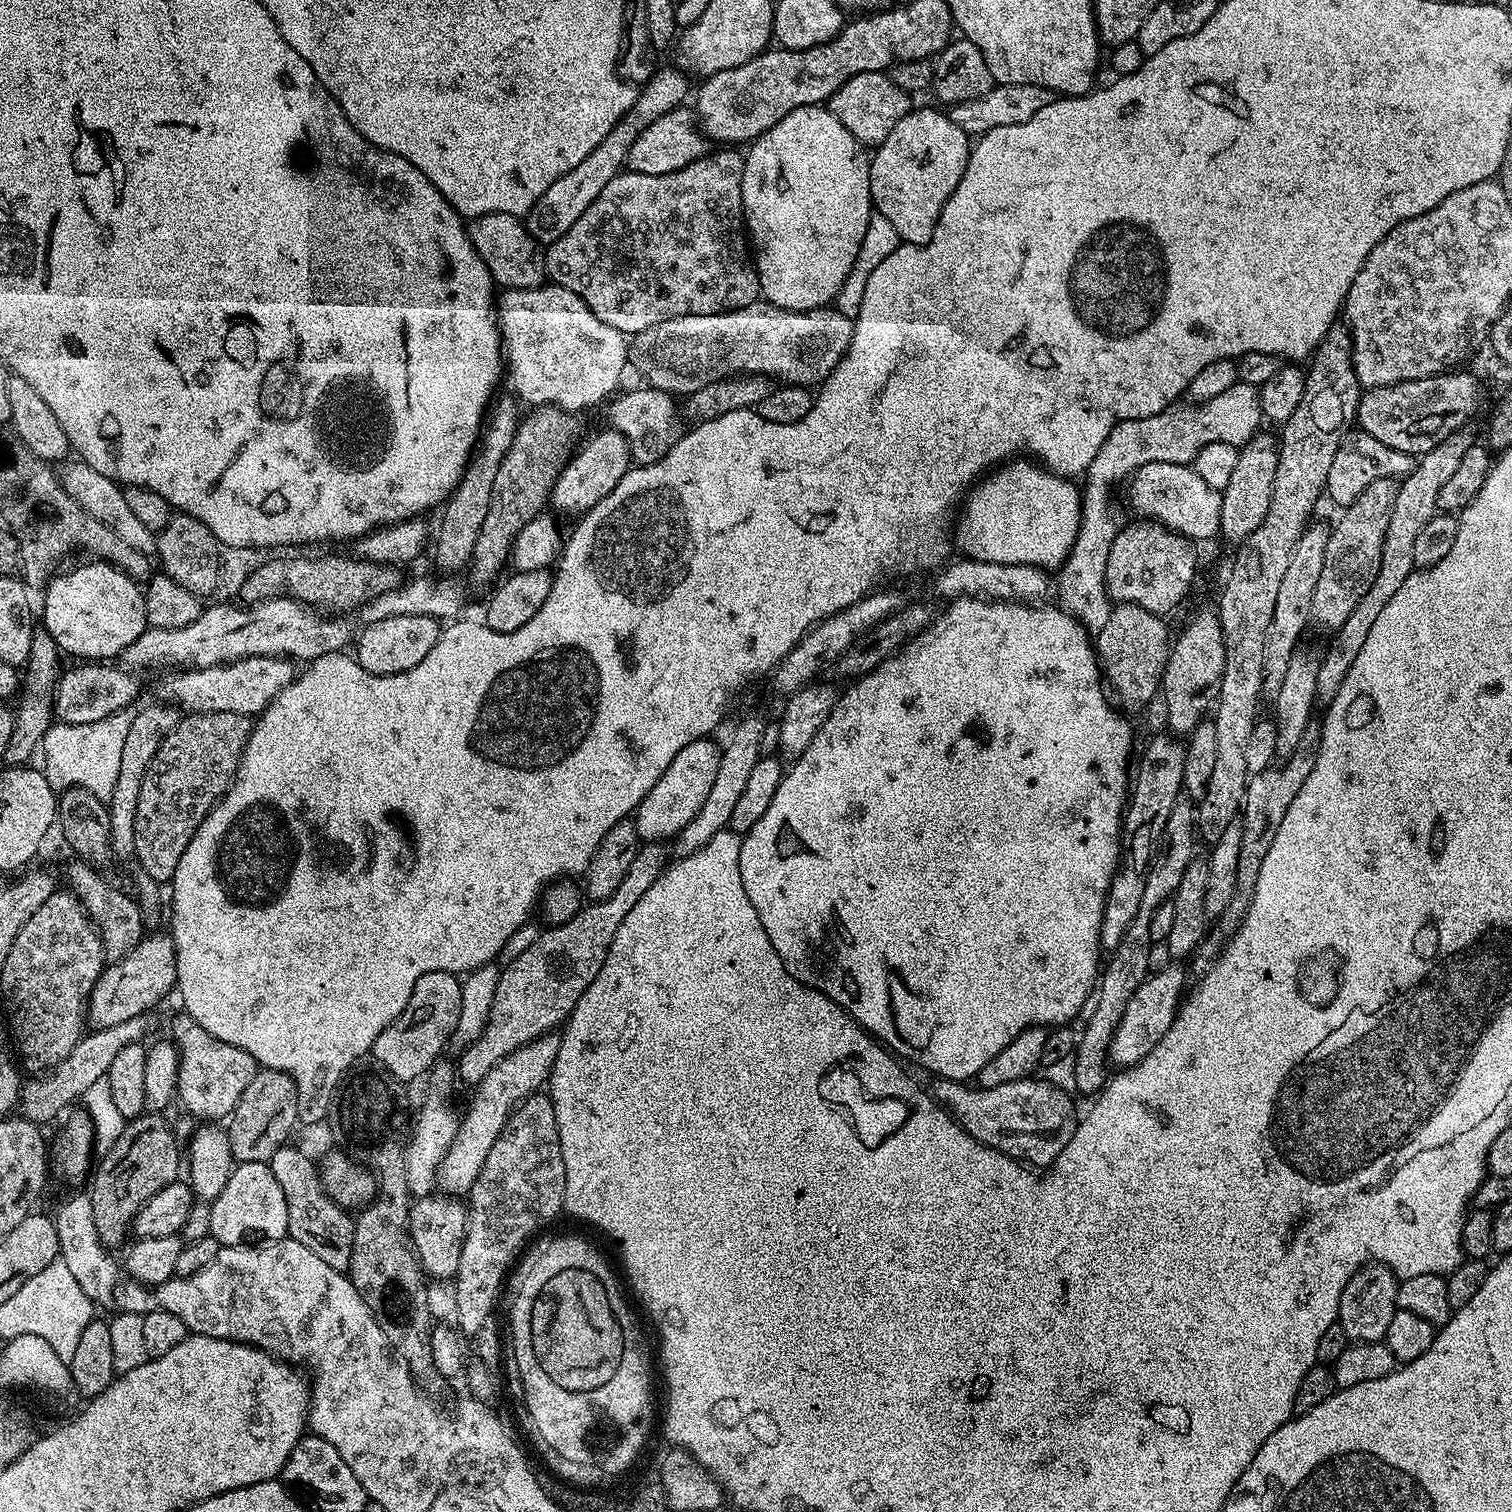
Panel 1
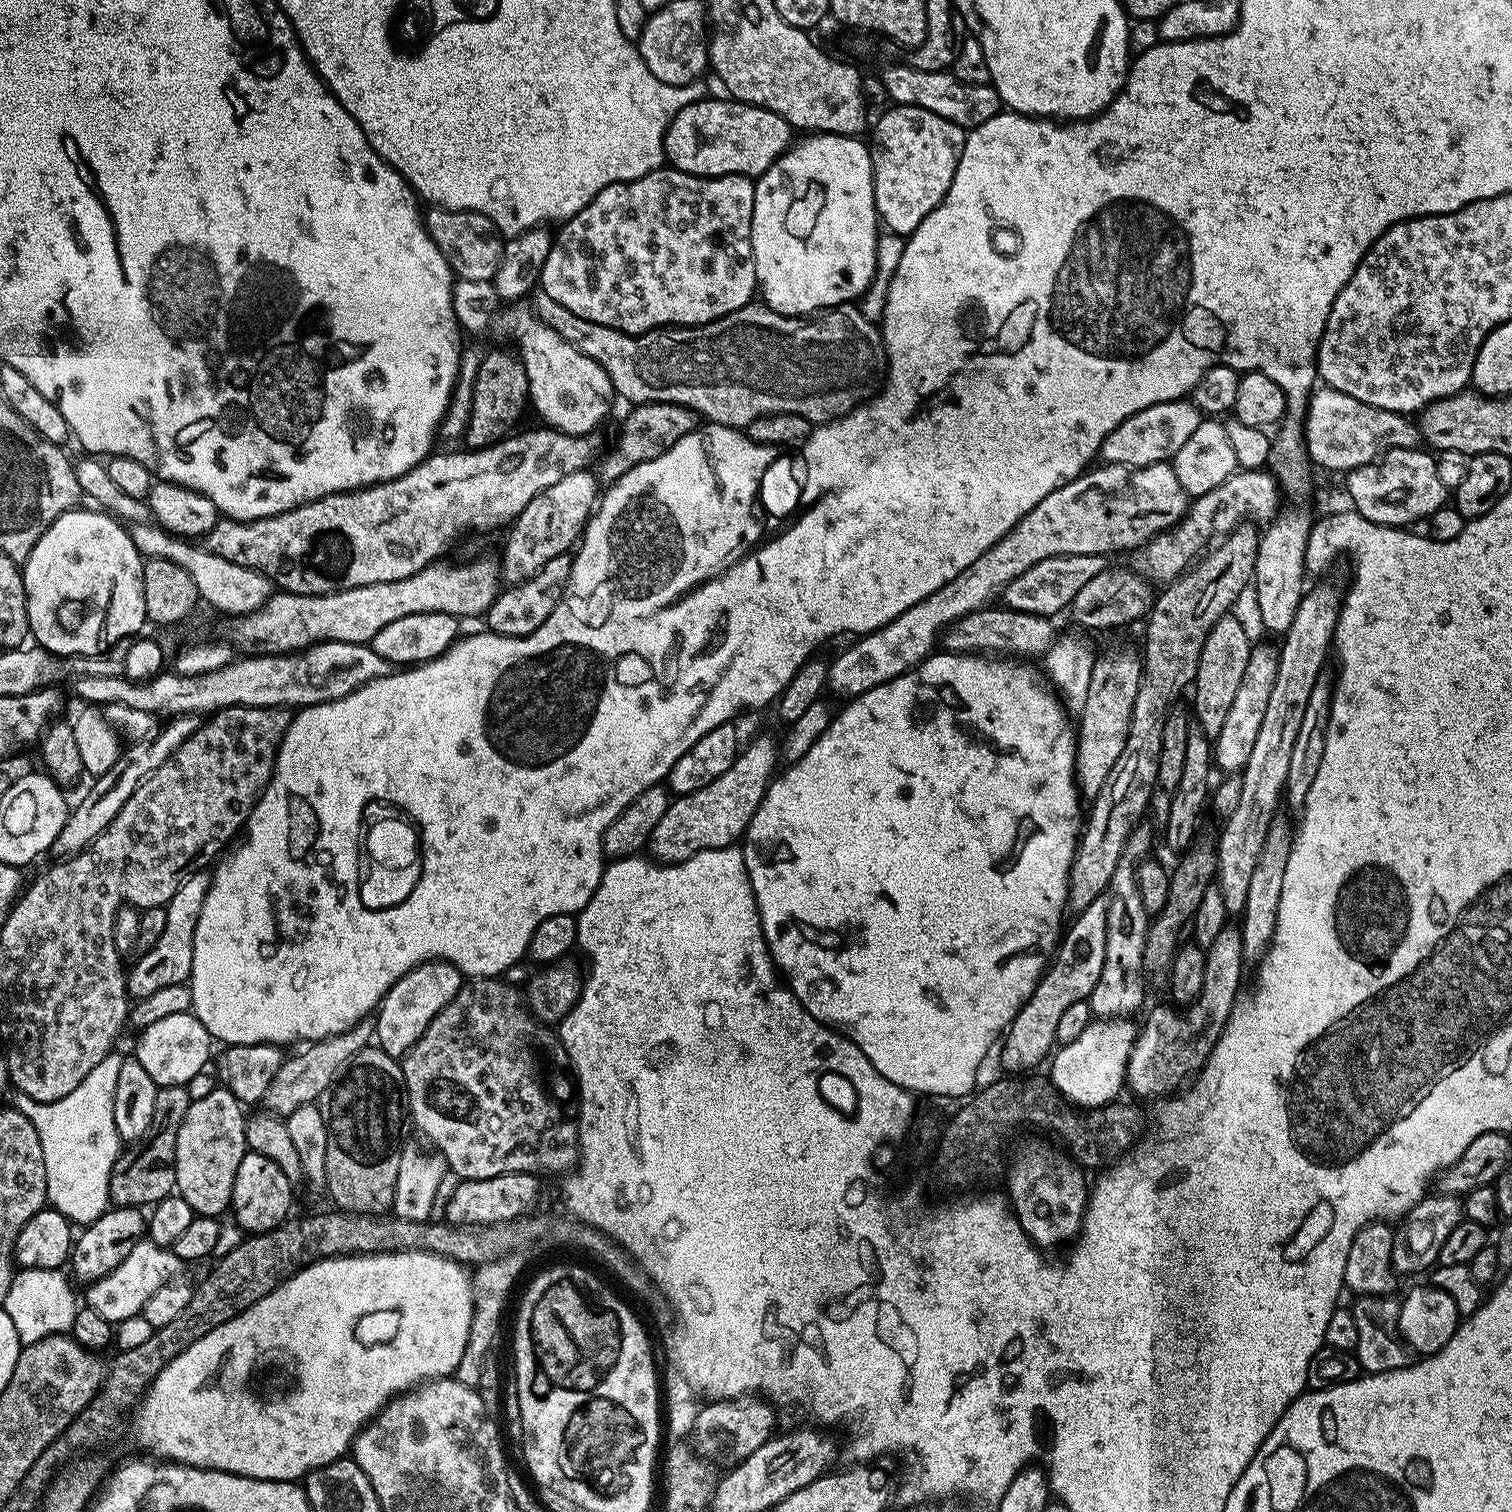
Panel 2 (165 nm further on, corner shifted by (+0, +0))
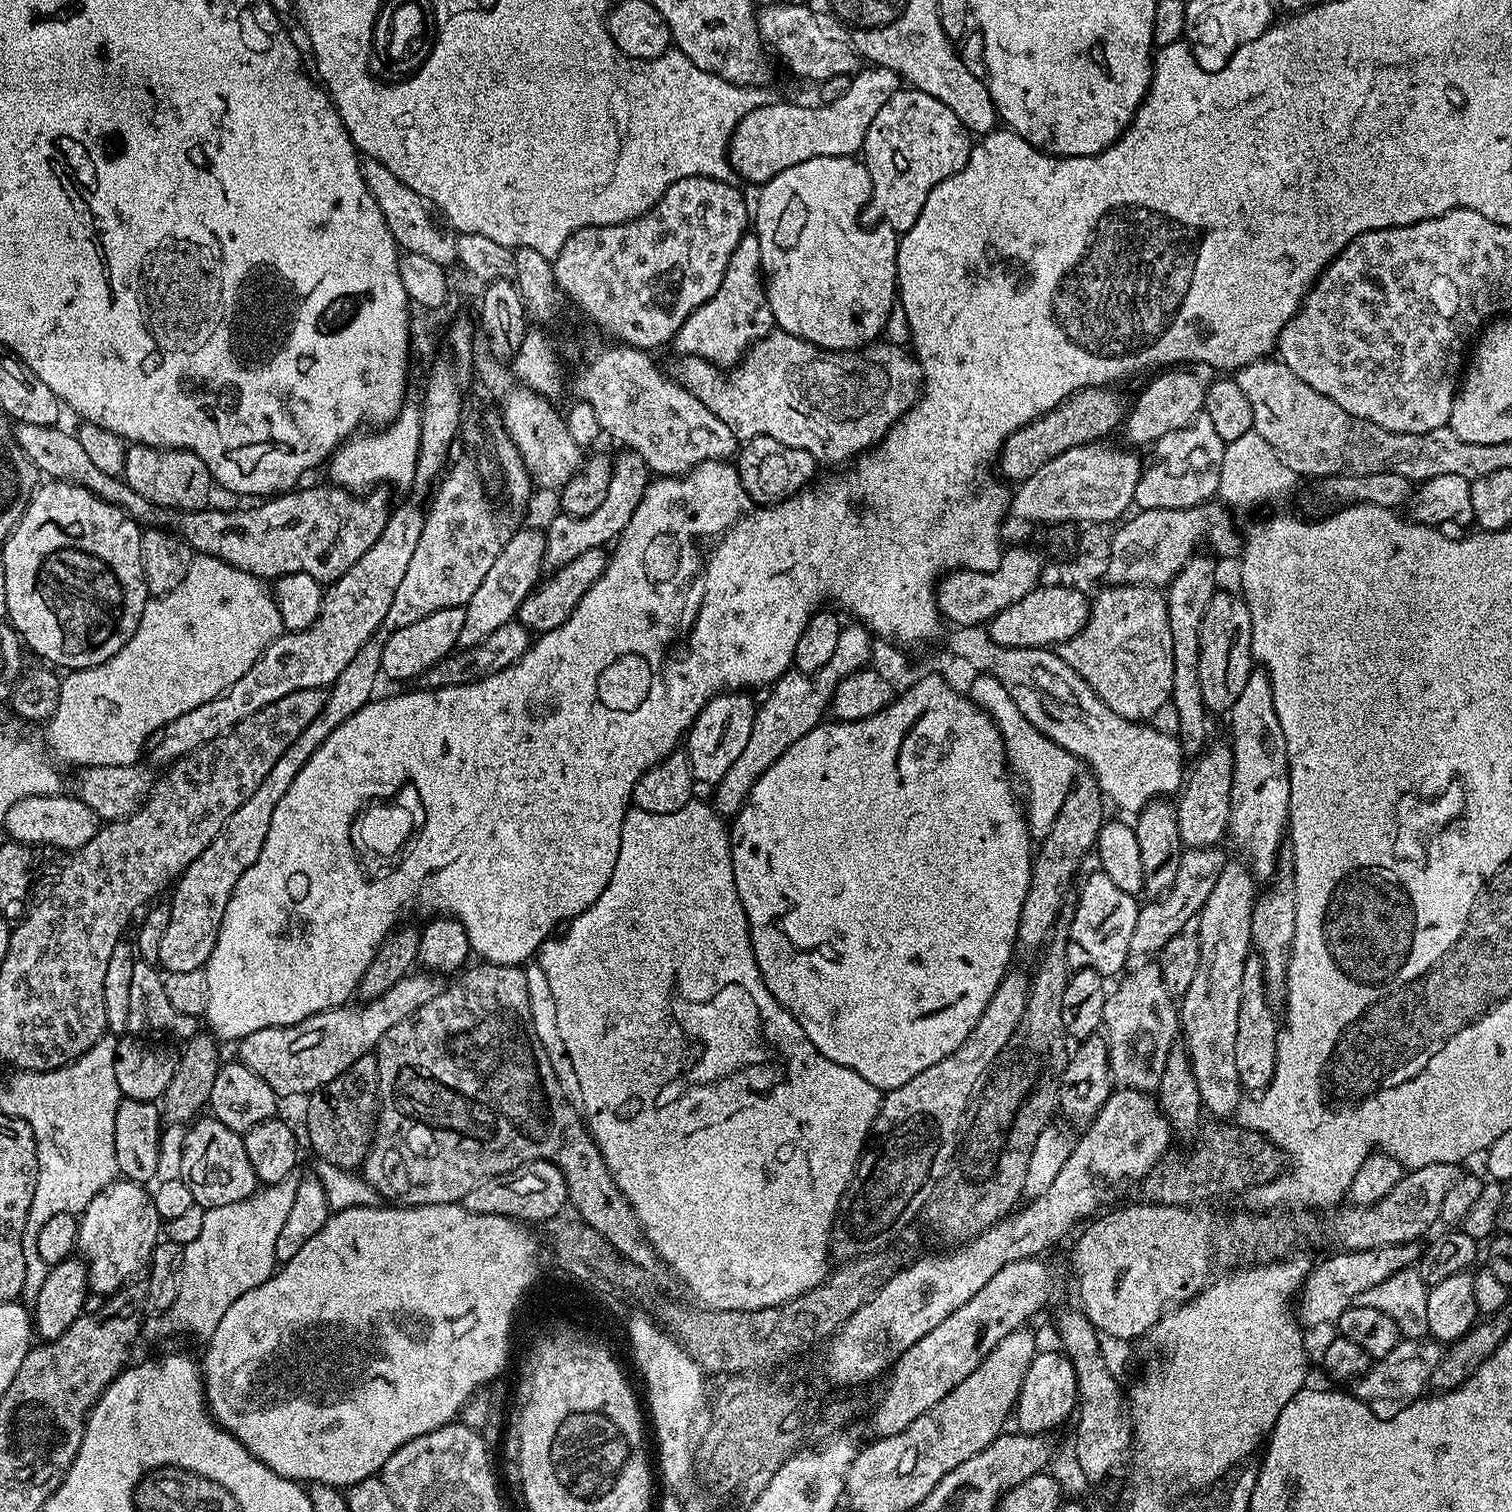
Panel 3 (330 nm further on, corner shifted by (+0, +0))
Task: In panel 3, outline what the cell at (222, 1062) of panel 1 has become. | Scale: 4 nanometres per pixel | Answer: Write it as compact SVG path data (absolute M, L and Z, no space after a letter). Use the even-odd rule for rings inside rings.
M416 970L398 982L394 982L394 986L390 986L390 990L386 990L382 995L375 996L373 1000L364 1000L360 1002L360 1005L352 1002L347 1006L327 1008L324 1012L314 1014L297 1024L288 1024L284 1028L254 1030L254 1034L239 1041L239 1063L250 1066L250 1070L254 1070L254 1074L258 1074L258 1078L262 1078L262 1082L266 1082L266 1086L270 1086L270 1090L274 1090L277 1097L307 1097L309 1094L317 1092L322 1086L334 1082L334 1078L338 1078L338 1074L342 1074L350 1066L354 1066L354 1062L358 1062L358 1058L369 1055L382 1038L382 1034L386 1034L386 1030L390 1030L390 1026L398 1026L398 1022L402 1022L402 1018L410 1018L410 1014L414 1014L414 1010L418 1010L418 1006L426 1006L426 1002L438 998L438 994L442 994L446 987L445 981L440 980L443 979L439 975L427 970Z

